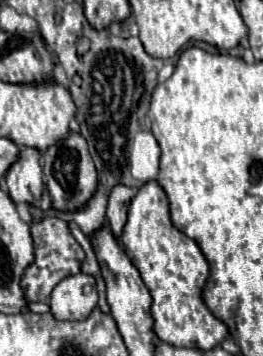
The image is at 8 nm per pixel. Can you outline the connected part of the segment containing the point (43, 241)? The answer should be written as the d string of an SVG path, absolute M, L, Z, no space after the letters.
M43 218L41 222L31 226L33 242L35 242L35 262L23 274L23 288L27 292L27 300L31 302L49 302L51 290L67 276L79 272L79 264L85 253L79 242L73 238L69 226L59 218Z

